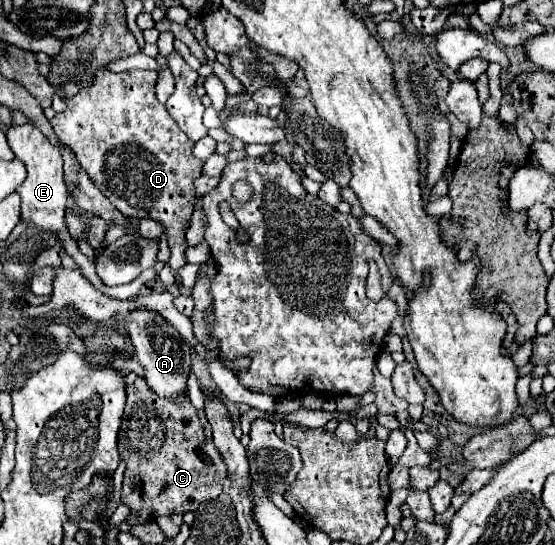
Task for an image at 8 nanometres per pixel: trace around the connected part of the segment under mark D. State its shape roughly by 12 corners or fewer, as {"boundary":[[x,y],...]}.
{"boundary":[[152,70],[110,72],[50,124],[128,218],[164,226],[170,268],[202,160]]}

